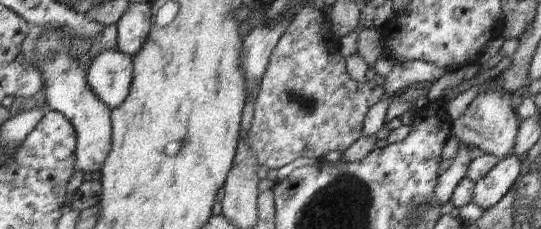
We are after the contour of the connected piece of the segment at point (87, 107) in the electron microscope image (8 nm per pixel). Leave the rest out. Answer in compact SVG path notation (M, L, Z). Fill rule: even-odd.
M70 51L58 52L52 61L34 60L34 66L41 72L42 88L48 98L49 107L63 114L75 128L75 170L82 170L84 173L100 171L112 148L111 108L94 94L88 84L86 71Z

